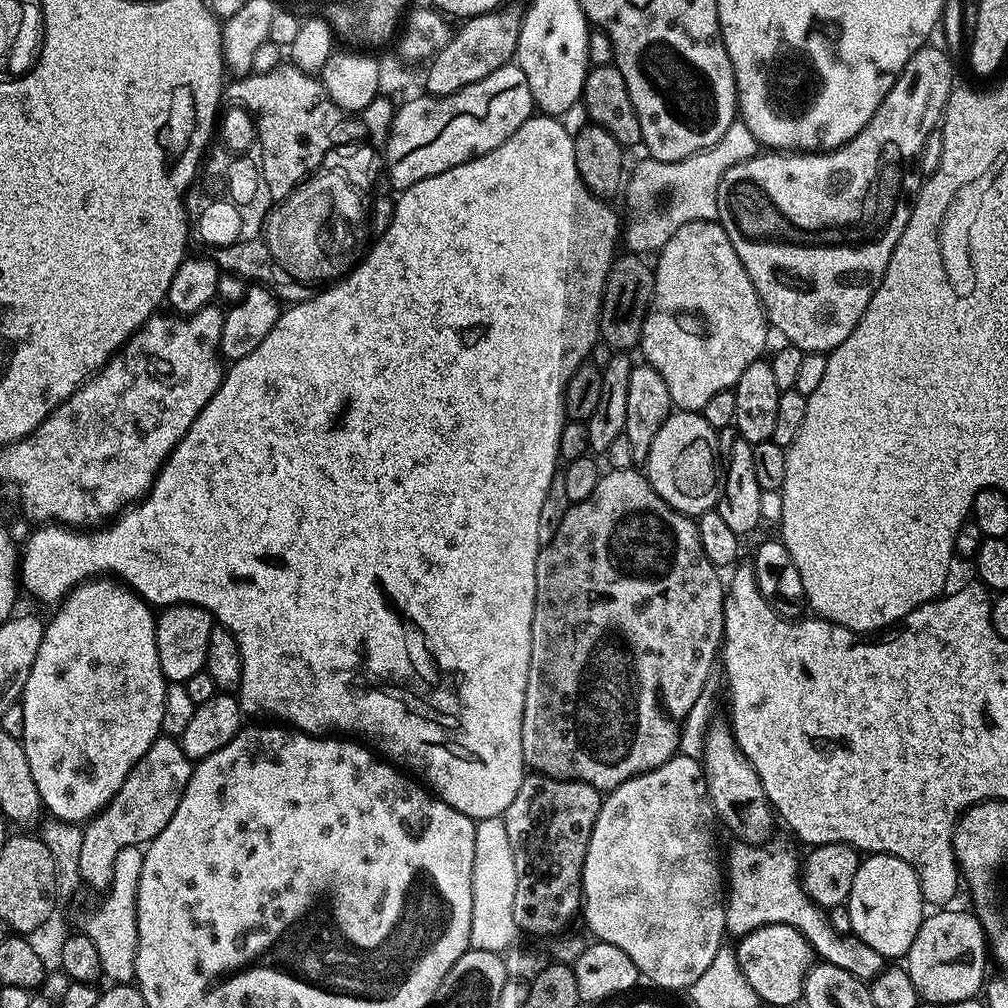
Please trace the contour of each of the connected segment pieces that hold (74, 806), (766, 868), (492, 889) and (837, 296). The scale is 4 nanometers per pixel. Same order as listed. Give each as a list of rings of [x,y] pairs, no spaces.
[[[102,578],[97,582],[86,582],[79,588],[75,588],[65,597],[60,613],[44,624],[44,637],[42,646],[38,646],[38,654],[34,658],[34,666],[30,666],[30,678],[26,678],[26,686],[22,703],[24,706],[24,735],[22,743],[26,759],[30,764],[30,772],[33,774],[34,783],[41,795],[43,807],[55,819],[63,820],[69,824],[79,825],[87,822],[103,812],[108,803],[116,797],[122,782],[130,774],[130,770],[144,757],[146,750],[161,735],[164,714],[164,695],[166,681],[162,674],[162,666],[158,658],[158,646],[156,645],[156,616],[153,609],[145,604],[135,592],[119,583],[110,584],[109,579]]]
[[[736,846],[736,849],[732,852],[732,864],[730,860],[730,877],[728,880],[729,886],[726,890],[726,929],[729,933],[732,932],[734,934],[733,937],[739,938],[741,936],[744,936],[747,932],[753,932],[755,928],[761,928],[762,926],[766,926],[767,924],[789,924],[790,926],[794,926],[801,934],[803,934],[806,939],[808,939],[808,946],[809,949],[813,953],[816,952],[821,961],[824,961],[826,963],[833,964],[834,966],[841,967],[842,970],[846,970],[847,974],[852,974],[855,979],[858,979],[863,982],[871,982],[876,979],[877,976],[880,975],[881,972],[883,972],[886,968],[886,958],[882,954],[878,954],[874,950],[870,950],[870,946],[866,946],[866,942],[862,942],[861,940],[857,940],[855,936],[851,934],[839,934],[832,929],[832,925],[828,923],[828,917],[825,915],[821,909],[817,908],[815,904],[812,903],[812,900],[809,899],[807,895],[804,893],[803,885],[801,884],[801,881],[798,879],[798,860],[796,864],[796,860],[794,857],[791,856],[788,852],[767,852],[769,849],[764,846]]]
[[[495,816],[477,820],[472,871],[472,913],[468,938],[472,948],[503,953],[513,943],[511,940],[518,936],[518,929],[514,922],[514,890],[517,882],[514,850],[510,850],[510,838],[506,838],[503,819]]]
[[[929,46],[919,48],[908,59],[904,69],[892,83],[892,89],[888,91],[886,98],[870,118],[870,122],[866,122],[866,126],[857,136],[840,147],[831,150],[764,150],[751,156],[748,160],[730,166],[730,170],[726,170],[726,174],[722,174],[722,182],[718,186],[716,220],[726,230],[742,266],[747,270],[748,277],[754,282],[756,293],[760,296],[760,303],[764,305],[764,311],[771,327],[775,331],[777,328],[785,336],[783,339],[787,343],[796,345],[806,354],[810,352],[827,354],[842,342],[846,342],[846,338],[850,338],[854,326],[858,326],[862,314],[868,308],[870,298],[886,274],[890,254],[894,254],[894,246],[898,246],[898,238],[902,238],[902,230],[906,230],[906,222],[912,213],[913,201],[904,193],[904,168],[910,167],[911,164],[913,167],[919,161],[922,146],[928,135],[941,123],[944,106],[954,87],[952,64],[948,61],[948,55],[949,53],[942,49],[934,49]]]

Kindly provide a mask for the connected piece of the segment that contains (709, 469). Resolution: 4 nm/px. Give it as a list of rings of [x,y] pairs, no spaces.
[[[673,411],[664,419],[664,425],[654,434],[646,457],[646,475],[653,490],[676,512],[699,518],[704,512],[713,511],[718,504],[718,432],[706,422],[700,412]]]

